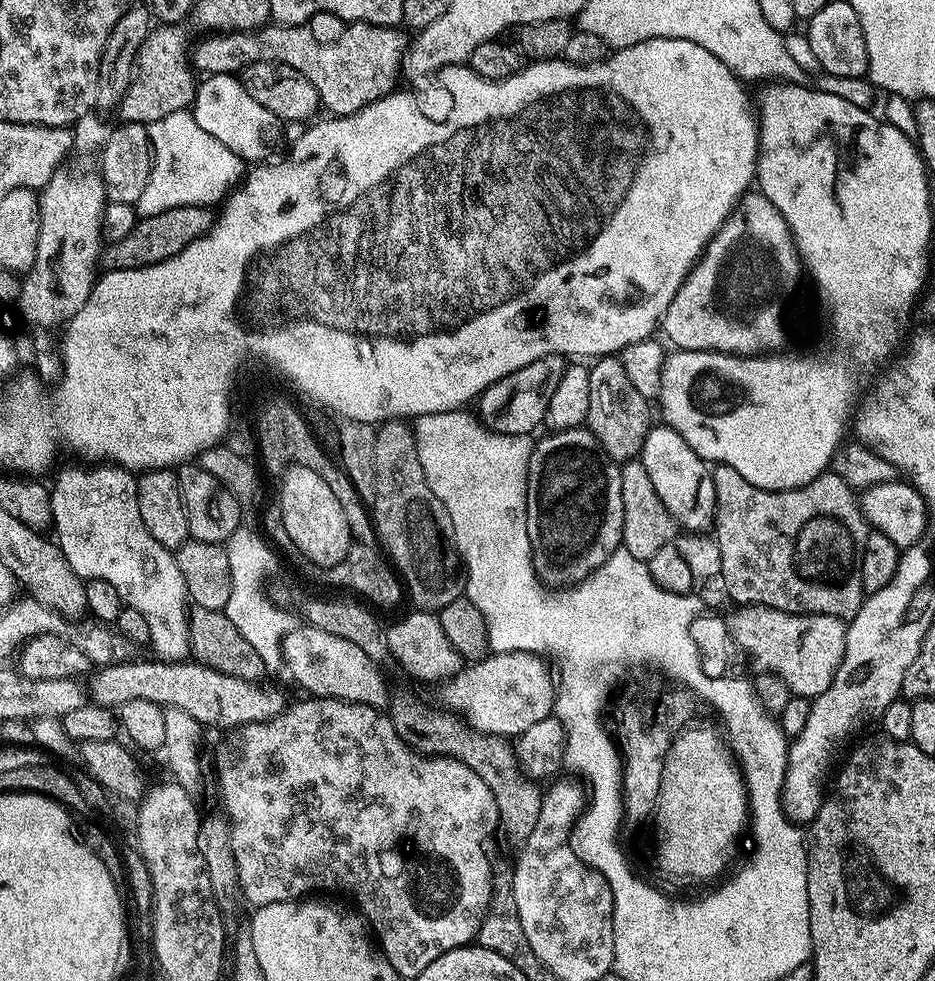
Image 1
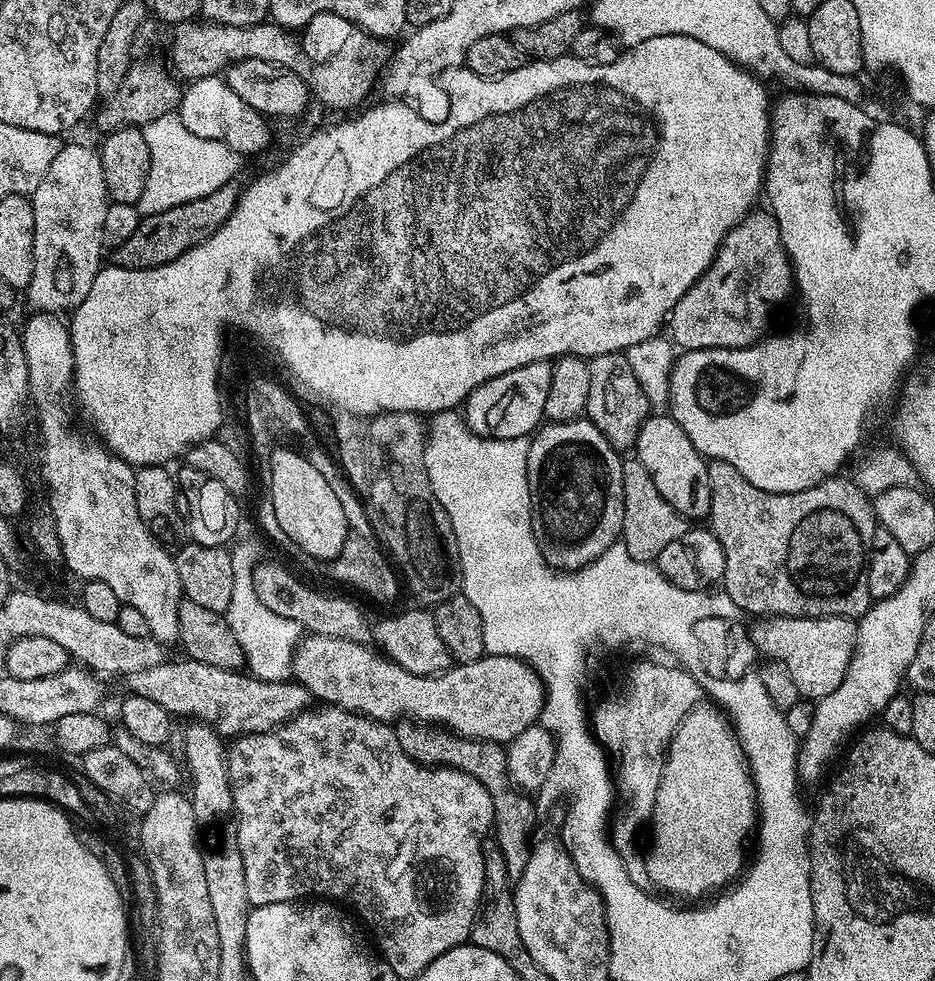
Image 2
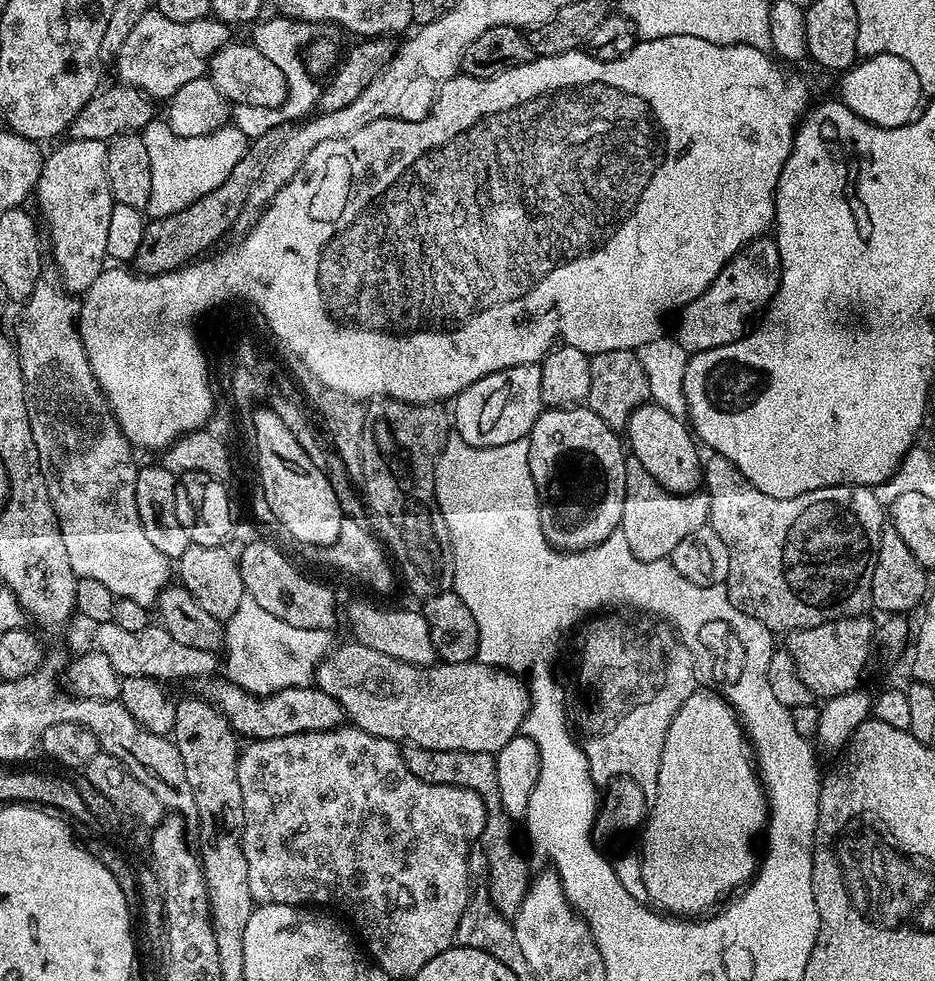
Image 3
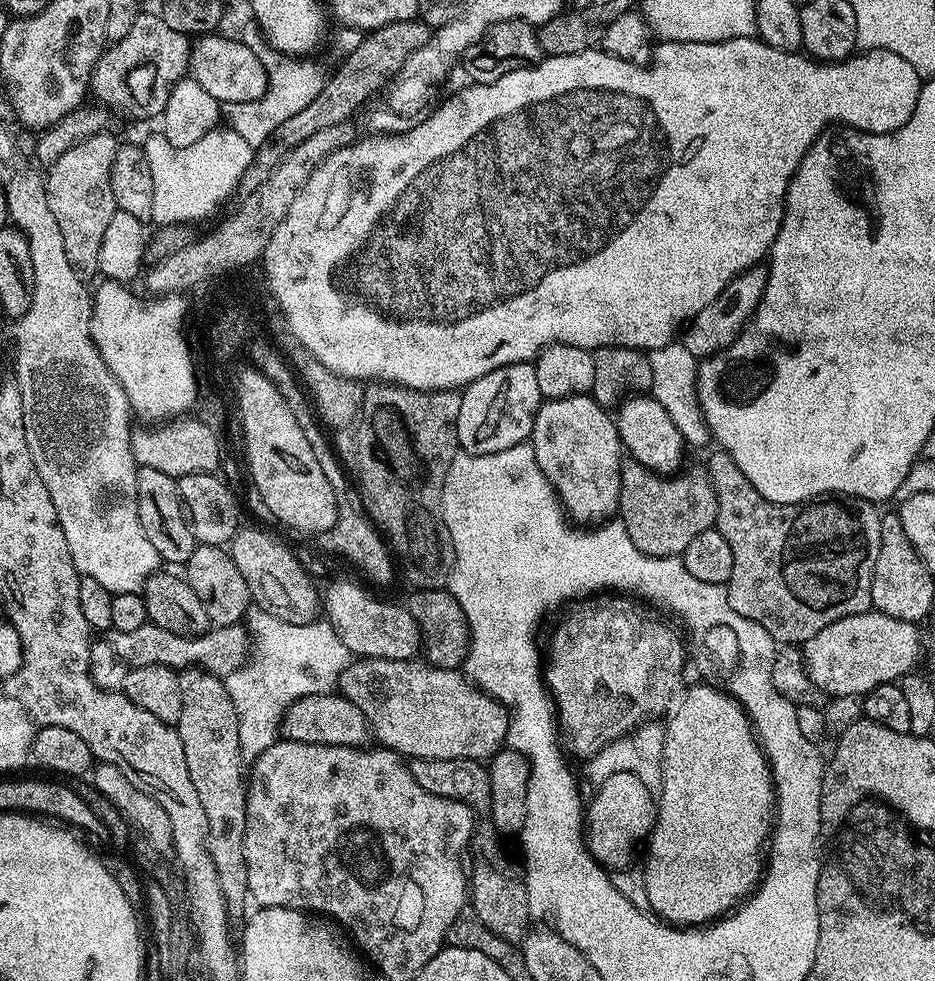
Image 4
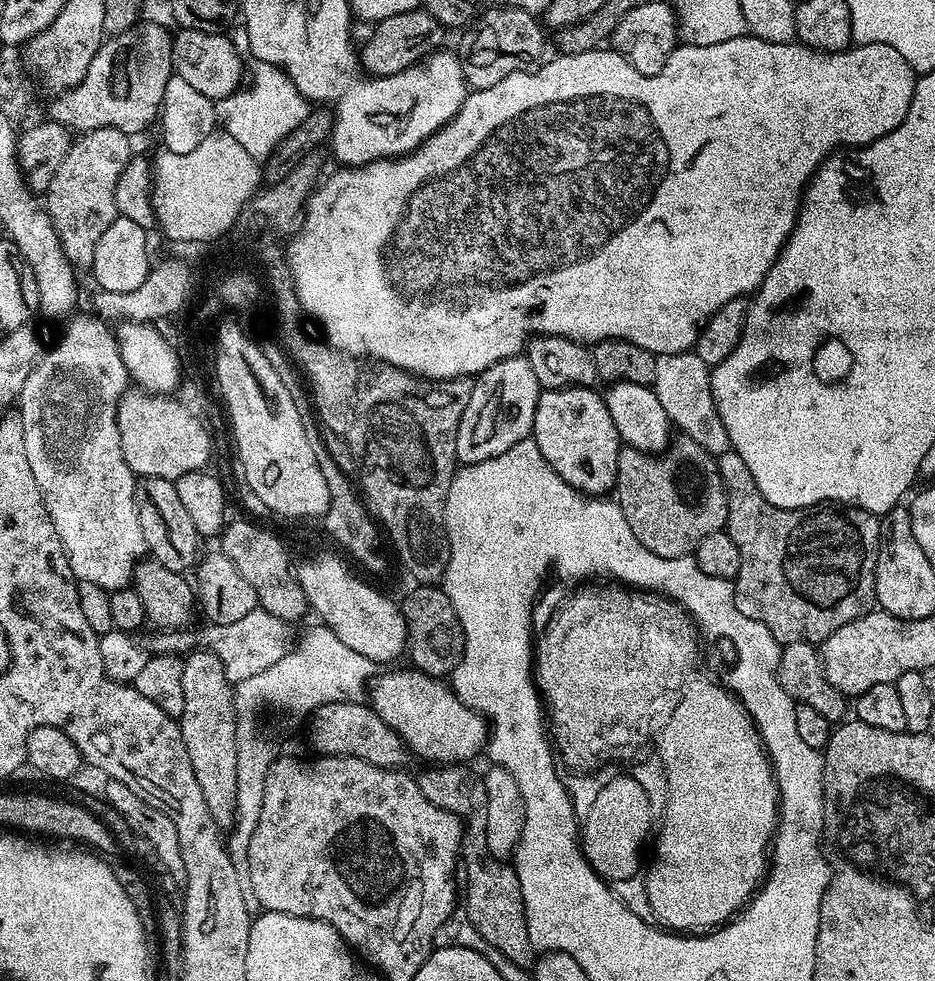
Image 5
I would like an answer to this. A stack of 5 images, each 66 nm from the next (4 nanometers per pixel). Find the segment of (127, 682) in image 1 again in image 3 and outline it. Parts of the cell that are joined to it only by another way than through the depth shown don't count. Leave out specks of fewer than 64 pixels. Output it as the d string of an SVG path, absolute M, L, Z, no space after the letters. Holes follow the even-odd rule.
M227 678L216 679L209 679L205 683L209 684L205 686L203 695L228 719L237 737L247 738L249 741L286 738L299 732L321 732L341 727L346 720L341 704L315 686L283 688L269 696L258 697L242 690Z

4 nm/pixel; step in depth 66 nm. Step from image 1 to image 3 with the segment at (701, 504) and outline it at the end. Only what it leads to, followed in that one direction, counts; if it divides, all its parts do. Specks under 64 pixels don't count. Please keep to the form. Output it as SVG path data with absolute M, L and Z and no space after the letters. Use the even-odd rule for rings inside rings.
M649 402L643 404L638 410L634 410L634 414L630 414L626 435L628 435L626 444L631 455L636 456L638 462L642 462L642 466L646 466L648 473L667 492L676 492L680 496L686 496L701 487L701 449L689 425L681 417L670 414L670 410L662 410L662 406Z

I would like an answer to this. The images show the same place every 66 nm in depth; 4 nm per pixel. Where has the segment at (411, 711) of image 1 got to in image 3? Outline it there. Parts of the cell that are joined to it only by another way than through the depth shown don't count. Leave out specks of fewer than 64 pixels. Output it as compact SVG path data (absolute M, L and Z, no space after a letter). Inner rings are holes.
M404 744L402 748L404 761L410 770L422 782L431 784L461 784L464 788L474 790L482 798L488 811L482 845L488 855L488 864L492 869L488 872L486 883L492 905L509 918L515 917L527 896L530 885L528 876L528 860L516 849L516 840L512 837L514 821L506 814L502 806L502 798L498 794L498 770L496 758L490 752L451 752L450 750L426 750L417 744Z

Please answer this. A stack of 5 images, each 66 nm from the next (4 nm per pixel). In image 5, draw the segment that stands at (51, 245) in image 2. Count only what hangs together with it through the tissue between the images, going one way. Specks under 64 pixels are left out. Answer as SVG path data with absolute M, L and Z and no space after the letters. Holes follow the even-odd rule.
M99 128L93 132L85 132L73 143L72 149L62 158L62 166L54 174L46 193L46 209L48 216L56 226L60 236L60 244L64 248L65 256L77 269L91 269L94 262L94 250L98 246L98 238L117 218L116 214L116 183L123 176L129 160L134 155L129 133L117 128Z

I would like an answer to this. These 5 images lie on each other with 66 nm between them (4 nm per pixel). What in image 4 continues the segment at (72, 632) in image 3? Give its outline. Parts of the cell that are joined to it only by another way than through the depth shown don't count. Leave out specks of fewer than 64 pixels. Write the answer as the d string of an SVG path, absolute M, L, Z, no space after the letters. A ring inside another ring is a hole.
M149 622L138 626L138 630L112 632L110 642L125 664L133 668L155 664L177 670L200 668L221 678L227 678L244 667L250 656L250 640L243 623L225 628L212 626L201 636L183 636L170 634L170 630L162 630L162 626Z

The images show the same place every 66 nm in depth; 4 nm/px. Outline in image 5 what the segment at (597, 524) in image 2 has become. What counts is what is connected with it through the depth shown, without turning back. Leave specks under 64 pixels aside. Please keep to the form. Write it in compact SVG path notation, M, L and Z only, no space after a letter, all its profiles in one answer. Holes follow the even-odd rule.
M595 387L590 388L549 388L541 391L540 401L534 410L534 426L531 439L536 441L538 450L542 450L542 458L550 462L550 466L569 486L588 498L600 498L611 493L616 486L618 474L618 454L622 441L614 426L614 418L610 418L610 410L606 406L603 395Z

